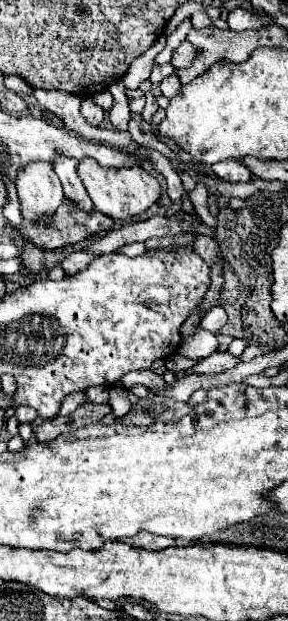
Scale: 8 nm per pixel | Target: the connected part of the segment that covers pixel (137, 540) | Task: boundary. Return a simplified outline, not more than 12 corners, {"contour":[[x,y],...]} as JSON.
{"contour":[[152,532],[126,538],[130,546],[162,550],[176,544],[174,538],[164,538]]}

